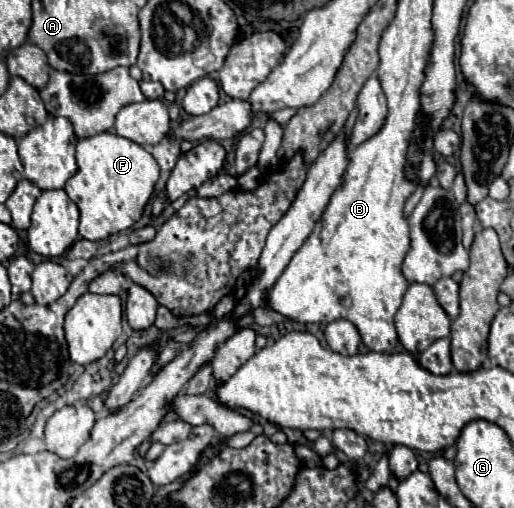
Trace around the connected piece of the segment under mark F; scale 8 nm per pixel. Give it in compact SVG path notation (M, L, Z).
M102 132L76 144L76 162L78 170L68 178L64 190L80 210L80 236L86 240L106 240L130 228L142 216L160 176L152 154L132 140Z

